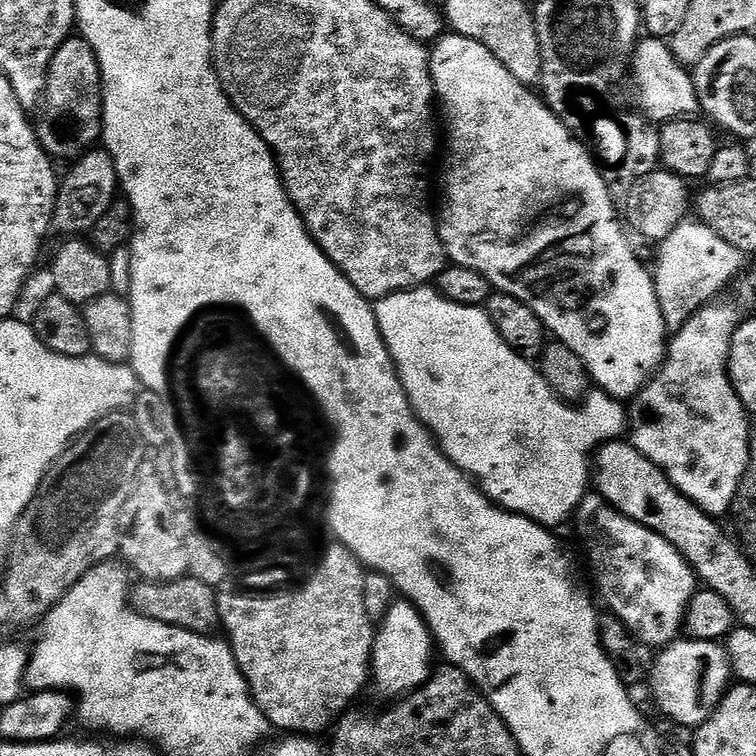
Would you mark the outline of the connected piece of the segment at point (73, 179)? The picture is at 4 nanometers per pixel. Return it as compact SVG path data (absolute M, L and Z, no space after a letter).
M107 150L85 152L73 164L76 165L69 170L68 177L63 177L60 195L56 198L54 217L55 231L65 232L63 235L68 238L75 237L77 234L91 233L96 220L102 218L102 214L106 214L106 210L110 210L110 206L116 203L122 188L116 163Z

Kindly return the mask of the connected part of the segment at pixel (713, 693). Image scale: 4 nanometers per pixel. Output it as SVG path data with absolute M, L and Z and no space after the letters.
M691 638L677 639L659 649L650 675L657 706L674 723L685 724L689 730L708 722L708 717L724 703L724 695L734 680L732 662L723 643Z

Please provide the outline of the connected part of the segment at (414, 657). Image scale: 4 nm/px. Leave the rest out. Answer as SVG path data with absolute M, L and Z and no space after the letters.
M397 599L392 609L382 621L382 631L376 637L376 647L372 653L374 684L384 696L403 698L430 679L434 671L432 655L437 655L438 644L423 613L411 600Z

